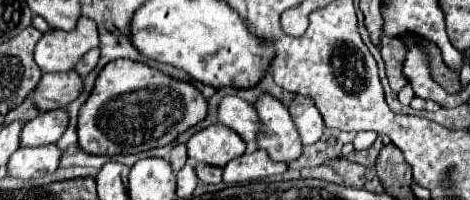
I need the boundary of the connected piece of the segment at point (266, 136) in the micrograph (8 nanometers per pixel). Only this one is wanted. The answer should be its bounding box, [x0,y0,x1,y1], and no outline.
[255,95,303,163]

